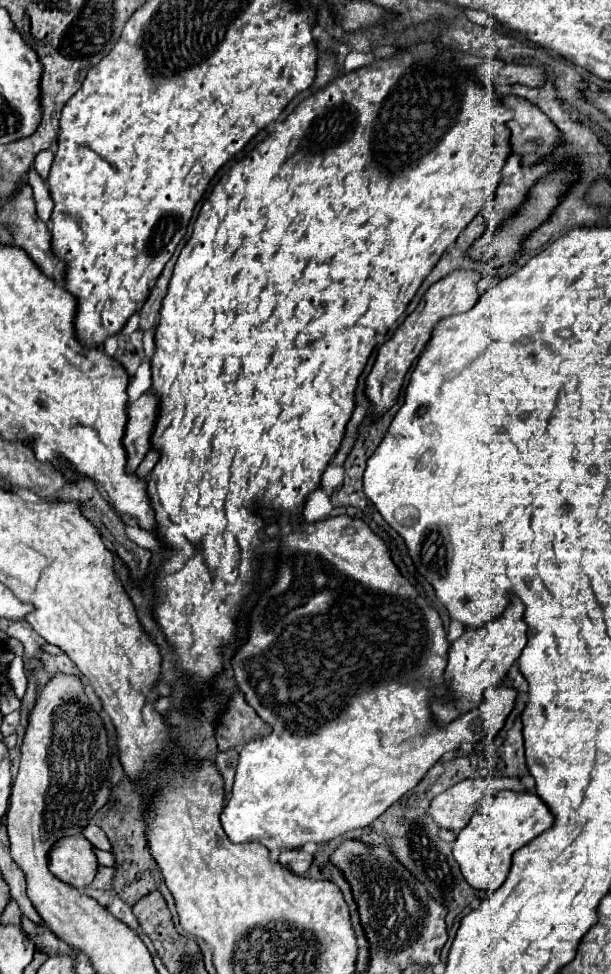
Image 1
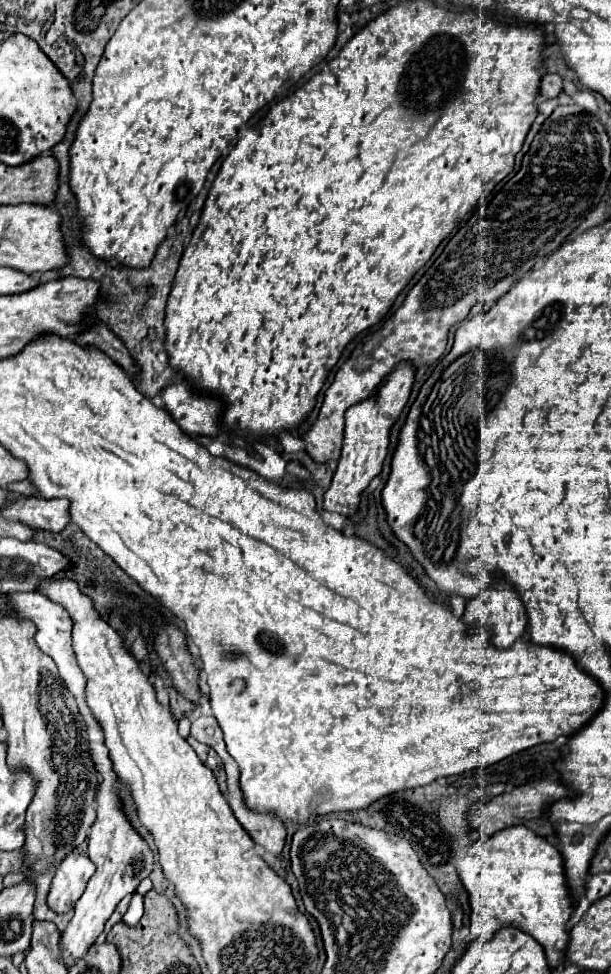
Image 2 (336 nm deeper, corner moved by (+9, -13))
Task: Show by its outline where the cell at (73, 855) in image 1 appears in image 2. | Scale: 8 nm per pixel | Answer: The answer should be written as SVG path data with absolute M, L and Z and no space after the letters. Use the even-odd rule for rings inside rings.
M69 853L55 871L51 881L51 891L47 903L53 911L65 913L75 907L75 901L83 895L83 889L91 875L95 873L95 865L89 857L81 853Z

